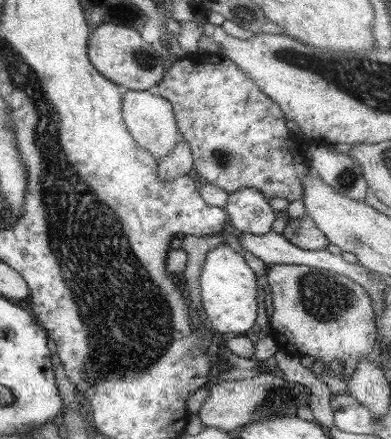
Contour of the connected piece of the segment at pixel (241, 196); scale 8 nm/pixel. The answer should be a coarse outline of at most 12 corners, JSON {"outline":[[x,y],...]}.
{"outline":[[254,188],[228,195],[222,208],[239,232],[271,231],[277,213]]}

